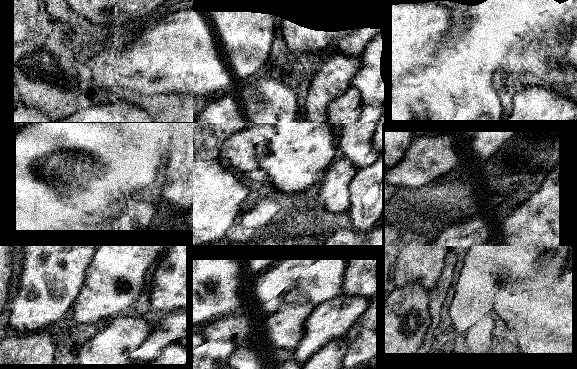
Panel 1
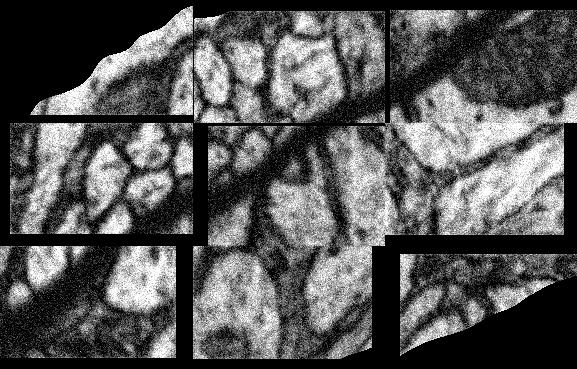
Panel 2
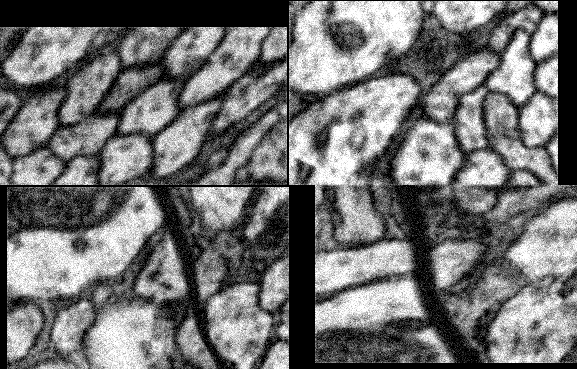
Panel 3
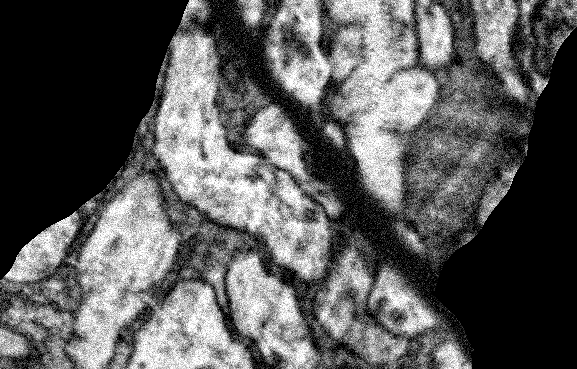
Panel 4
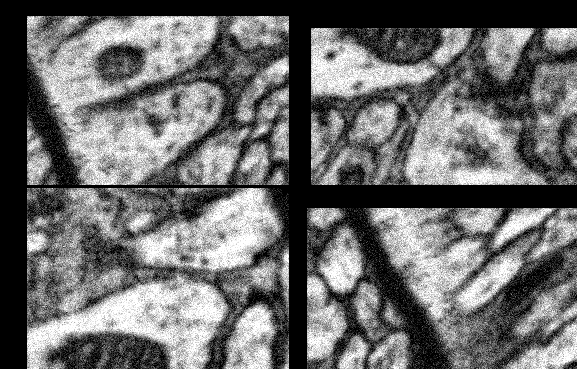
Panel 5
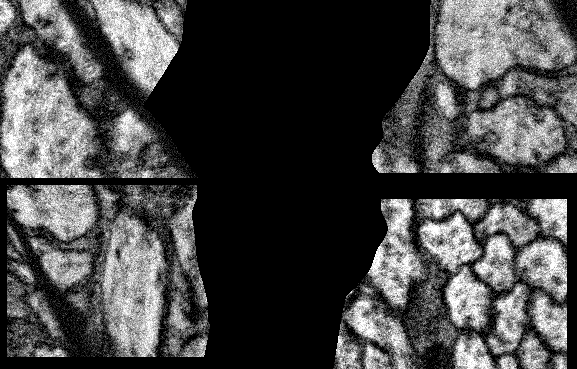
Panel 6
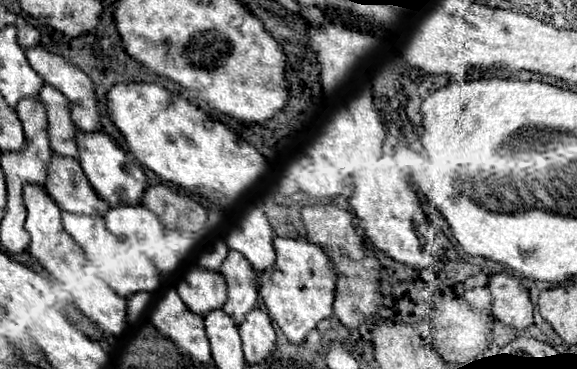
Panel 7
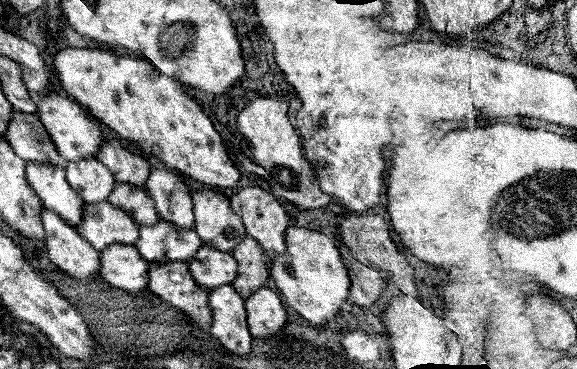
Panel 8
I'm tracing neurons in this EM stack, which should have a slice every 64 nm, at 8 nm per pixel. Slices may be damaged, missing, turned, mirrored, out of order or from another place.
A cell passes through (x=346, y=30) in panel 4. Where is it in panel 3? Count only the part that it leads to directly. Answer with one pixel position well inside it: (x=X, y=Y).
(x=146, y=43)

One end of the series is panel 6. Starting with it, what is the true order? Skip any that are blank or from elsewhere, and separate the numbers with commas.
6, 1, 5, 4, 8, 7, 2, 3

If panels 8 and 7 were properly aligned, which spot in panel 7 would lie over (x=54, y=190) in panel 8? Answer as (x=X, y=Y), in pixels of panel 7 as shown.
(x=90, y=235)

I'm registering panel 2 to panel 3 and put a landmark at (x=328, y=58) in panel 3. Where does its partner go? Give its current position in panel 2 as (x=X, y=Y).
(x=238, y=309)

